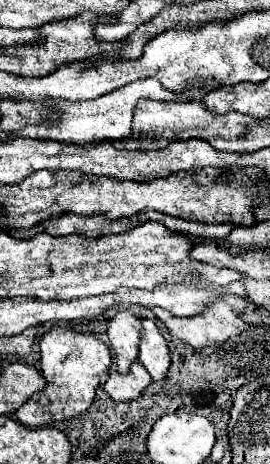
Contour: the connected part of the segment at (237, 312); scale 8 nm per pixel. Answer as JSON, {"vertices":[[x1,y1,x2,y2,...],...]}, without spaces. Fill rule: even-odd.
{"vertices":[[223,296,221,300,213,302,207,312,193,316,193,318,177,318,171,312,165,312,161,308,153,308,155,316,169,328,169,332,177,338,181,338,183,342,191,344,193,348,205,348,205,346,217,346,217,344,225,344,229,338,241,334,243,330,247,330,247,324,241,318,241,312,247,308,247,300,237,298,237,296]]}

